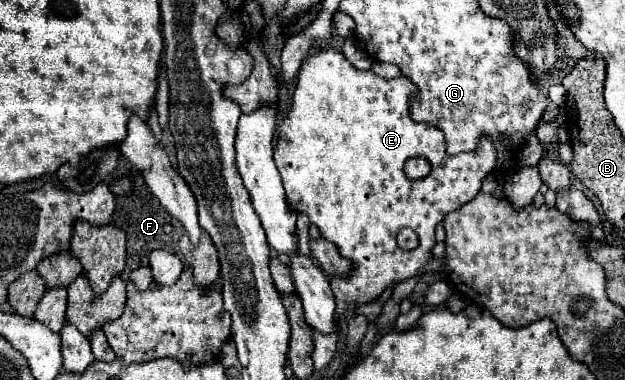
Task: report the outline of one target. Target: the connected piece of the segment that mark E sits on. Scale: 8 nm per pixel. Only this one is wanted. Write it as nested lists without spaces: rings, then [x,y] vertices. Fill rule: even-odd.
[[[326,48],[326,50],[320,50],[318,54],[312,54],[308,56],[302,66],[300,66],[300,72],[298,72],[298,86],[296,86],[296,92],[294,92],[294,102],[292,102],[292,108],[290,112],[286,114],[282,126],[280,126],[280,138],[278,138],[278,144],[274,148],[274,162],[280,170],[280,176],[282,176],[282,182],[284,182],[284,190],[286,190],[286,198],[288,198],[288,204],[292,206],[292,210],[296,212],[302,212],[302,214],[308,214],[310,222],[314,222],[318,228],[320,228],[320,234],[322,238],[330,240],[332,244],[338,246],[338,250],[342,252],[342,258],[354,262],[354,274],[350,274],[350,278],[330,278],[330,284],[332,284],[332,292],[334,292],[334,298],[336,298],[336,322],[342,318],[342,314],[348,310],[350,304],[364,304],[364,302],[370,302],[374,298],[378,298],[388,286],[396,284],[396,282],[402,282],[402,280],[408,280],[412,278],[420,268],[424,268],[430,260],[432,260],[432,246],[436,244],[436,238],[434,238],[434,230],[436,230],[436,224],[442,222],[446,218],[446,214],[458,210],[460,206],[464,206],[466,202],[470,202],[478,192],[480,192],[480,184],[482,184],[482,178],[492,172],[496,168],[496,146],[494,146],[494,140],[492,138],[486,138],[486,134],[482,138],[478,138],[478,150],[472,150],[472,152],[462,152],[462,154],[446,154],[446,140],[444,140],[444,134],[442,130],[438,130],[436,126],[430,126],[426,122],[414,122],[410,118],[410,100],[418,98],[418,90],[414,90],[414,84],[410,84],[410,80],[406,76],[398,76],[398,78],[392,78],[392,80],[384,80],[380,76],[376,76],[374,72],[362,72],[362,70],[356,70],[340,52],[336,52],[334,48]],[[408,158],[426,158],[430,164],[432,164],[432,170],[426,178],[420,178],[420,180],[412,180],[406,176],[404,172],[404,164]],[[402,228],[412,228],[418,238],[420,238],[420,246],[416,250],[402,250],[398,244],[396,244],[396,234],[402,230]]]

